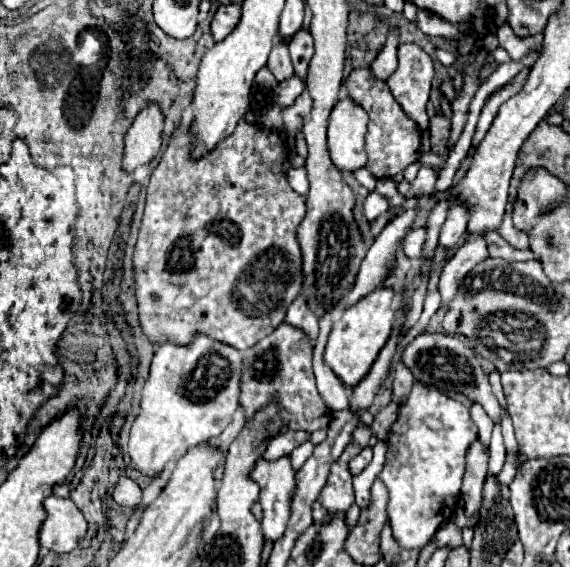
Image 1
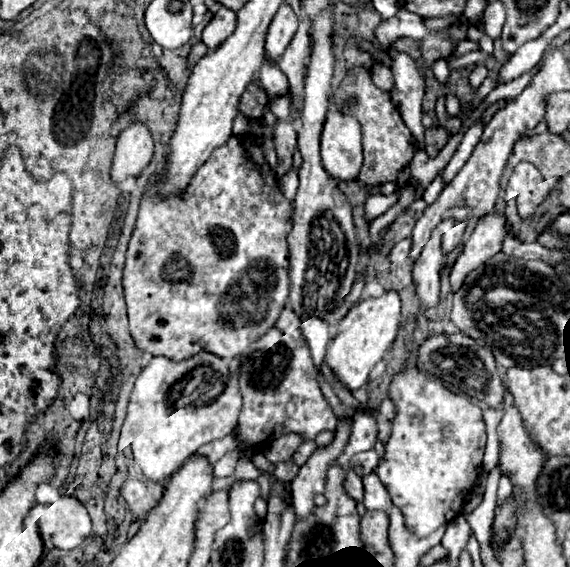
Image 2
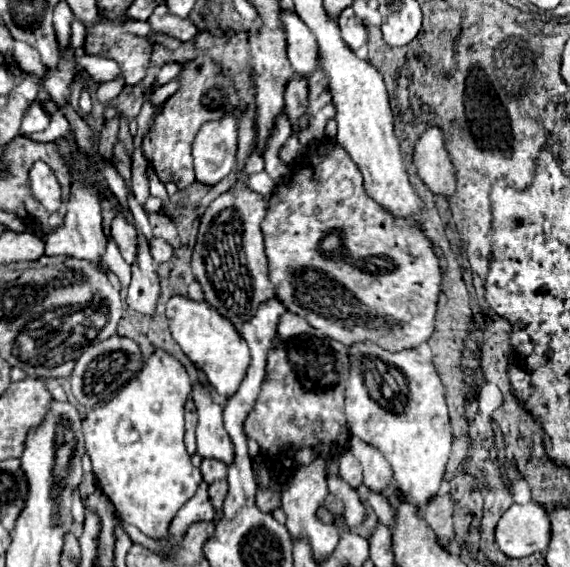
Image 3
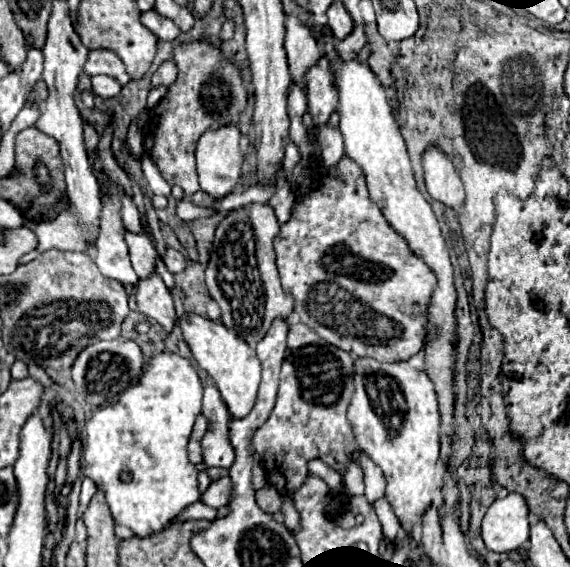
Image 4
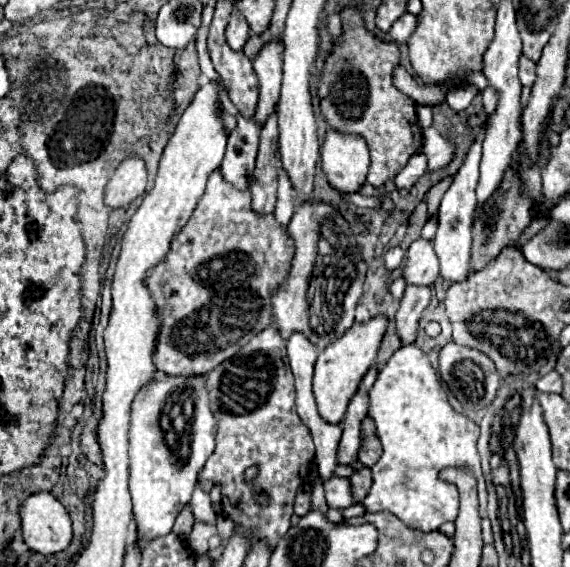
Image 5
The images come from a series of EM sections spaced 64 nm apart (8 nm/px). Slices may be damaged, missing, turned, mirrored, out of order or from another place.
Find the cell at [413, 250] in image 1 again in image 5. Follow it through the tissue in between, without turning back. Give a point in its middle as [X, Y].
[393, 261]

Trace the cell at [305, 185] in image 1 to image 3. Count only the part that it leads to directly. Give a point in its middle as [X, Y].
[259, 182]

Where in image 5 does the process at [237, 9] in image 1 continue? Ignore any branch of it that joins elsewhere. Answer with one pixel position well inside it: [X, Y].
[238, 32]

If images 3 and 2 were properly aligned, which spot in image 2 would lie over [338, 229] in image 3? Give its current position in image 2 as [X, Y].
[218, 234]

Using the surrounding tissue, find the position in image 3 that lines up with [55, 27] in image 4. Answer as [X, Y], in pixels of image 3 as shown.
[54, 46]

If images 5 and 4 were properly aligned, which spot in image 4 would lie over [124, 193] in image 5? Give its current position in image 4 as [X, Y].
[448, 201]

